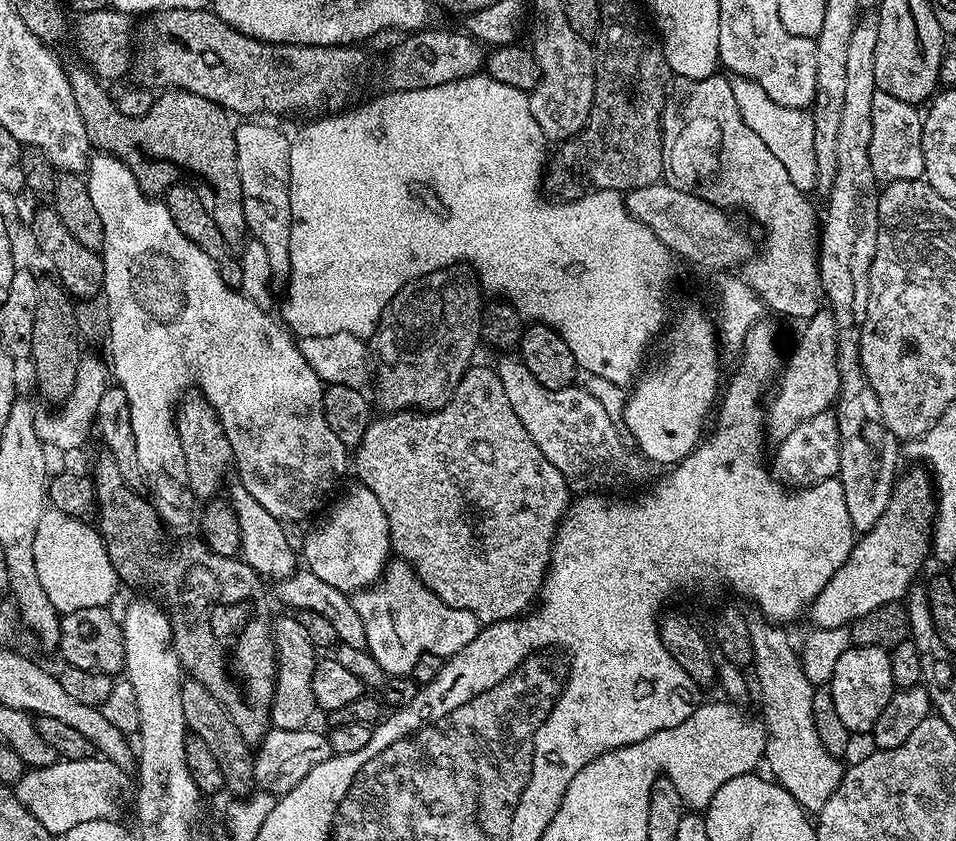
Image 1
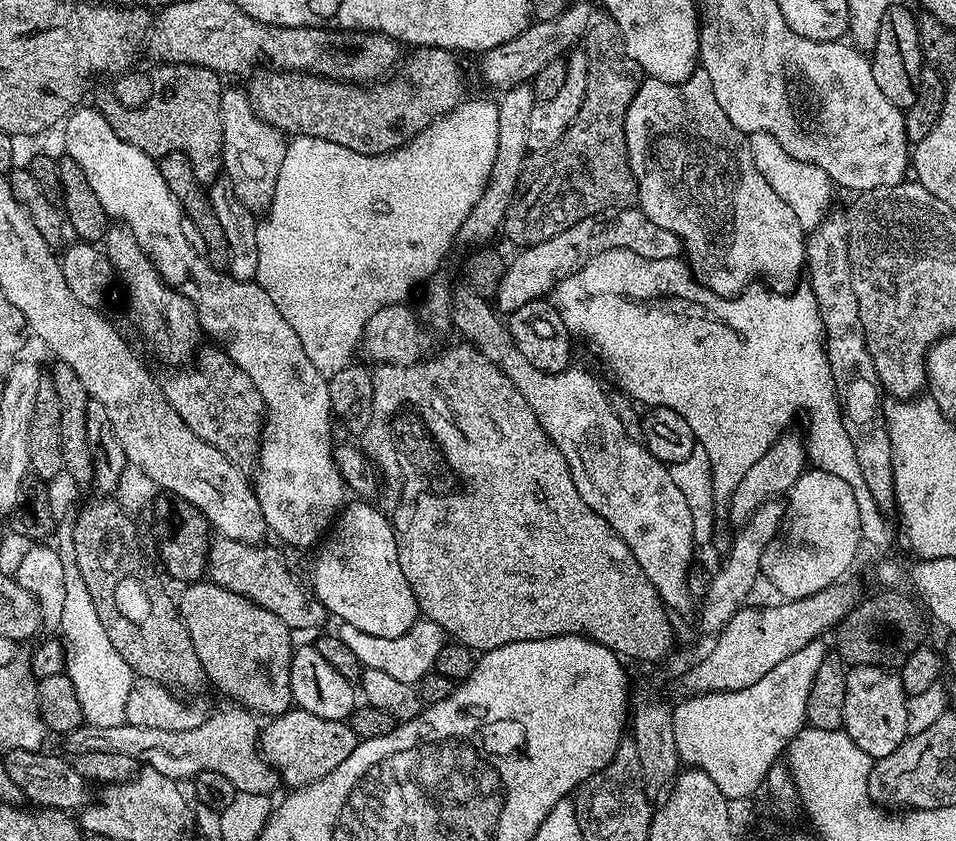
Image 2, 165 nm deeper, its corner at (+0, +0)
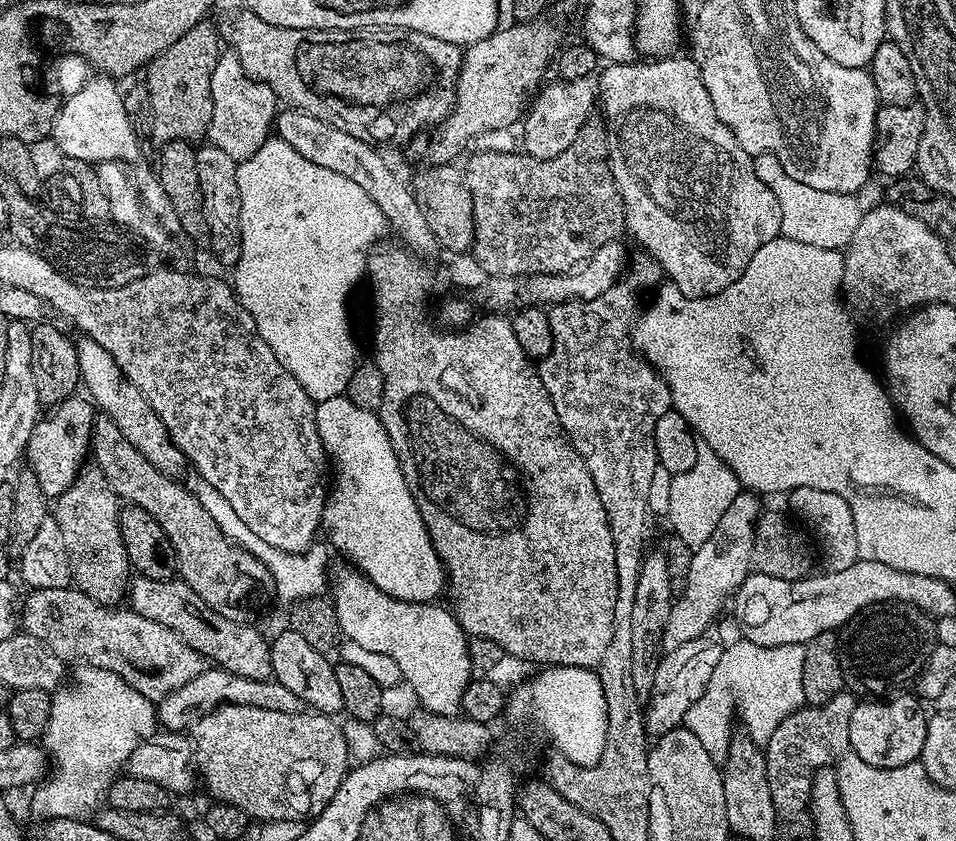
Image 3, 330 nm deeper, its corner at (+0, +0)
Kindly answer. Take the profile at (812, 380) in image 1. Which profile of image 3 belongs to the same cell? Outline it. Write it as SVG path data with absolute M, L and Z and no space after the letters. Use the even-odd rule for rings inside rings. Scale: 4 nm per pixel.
M742 494L730 504L730 510L722 516L722 522L706 544L700 545L692 554L688 577L683 581L684 593L675 597L670 618L666 622L664 642L665 653L672 653L692 639L705 635L724 608L728 599L733 599L737 590L753 571L752 551L756 541L756 525L762 515L757 497Z

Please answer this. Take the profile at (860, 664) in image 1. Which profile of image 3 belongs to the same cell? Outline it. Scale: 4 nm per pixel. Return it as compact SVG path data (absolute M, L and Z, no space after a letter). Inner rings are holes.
M915 695L912 696L896 696L893 700L868 698L865 704L864 701L857 703L854 714L850 714L848 746L851 755L879 768L901 768L917 763L926 742L929 717L924 716L920 709L921 701Z

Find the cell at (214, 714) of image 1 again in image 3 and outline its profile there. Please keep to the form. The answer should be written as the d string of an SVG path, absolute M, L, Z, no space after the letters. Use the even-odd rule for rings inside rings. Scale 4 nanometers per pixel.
M88 466L75 477L70 487L62 493L55 501L56 512L54 518L62 530L62 543L66 546L66 554L70 558L70 570L72 571L72 584L85 592L90 598L94 598L99 604L105 606L116 606L124 596L124 587L129 587L128 572L130 565L124 535L120 529L120 514L122 511L121 501L118 499L106 478L101 474L99 468Z

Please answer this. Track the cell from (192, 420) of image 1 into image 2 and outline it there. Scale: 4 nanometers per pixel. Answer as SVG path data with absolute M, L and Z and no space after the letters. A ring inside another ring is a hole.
M119 222L109 223L108 232L102 241L102 251L106 259L112 263L114 276L118 284L124 287L124 304L128 307L128 316L140 327L140 332L144 335L149 350L162 363L169 364L169 369L176 370L181 366L191 365L202 344L202 341L200 341L202 329L196 308L190 302L190 298L186 298L177 288L172 288L165 282L162 274L156 269L152 257L146 254L146 250L142 250L138 238L134 238L132 231L124 224Z

